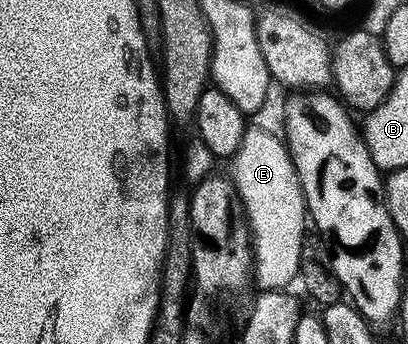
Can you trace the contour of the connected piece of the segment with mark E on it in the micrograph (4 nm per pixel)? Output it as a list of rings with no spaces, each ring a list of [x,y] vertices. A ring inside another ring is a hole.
[[[248,125],[241,136],[241,144],[229,159],[231,165],[229,181],[233,187],[234,197],[238,205],[239,202],[243,205],[243,214],[247,217],[245,226],[249,231],[249,245],[253,255],[253,282],[259,285],[257,287],[260,291],[286,291],[290,287],[290,282],[296,281],[301,244],[305,237],[303,222],[305,226],[307,206],[303,202],[303,189],[286,145],[281,141],[280,135],[275,134],[270,134],[263,126]]]

